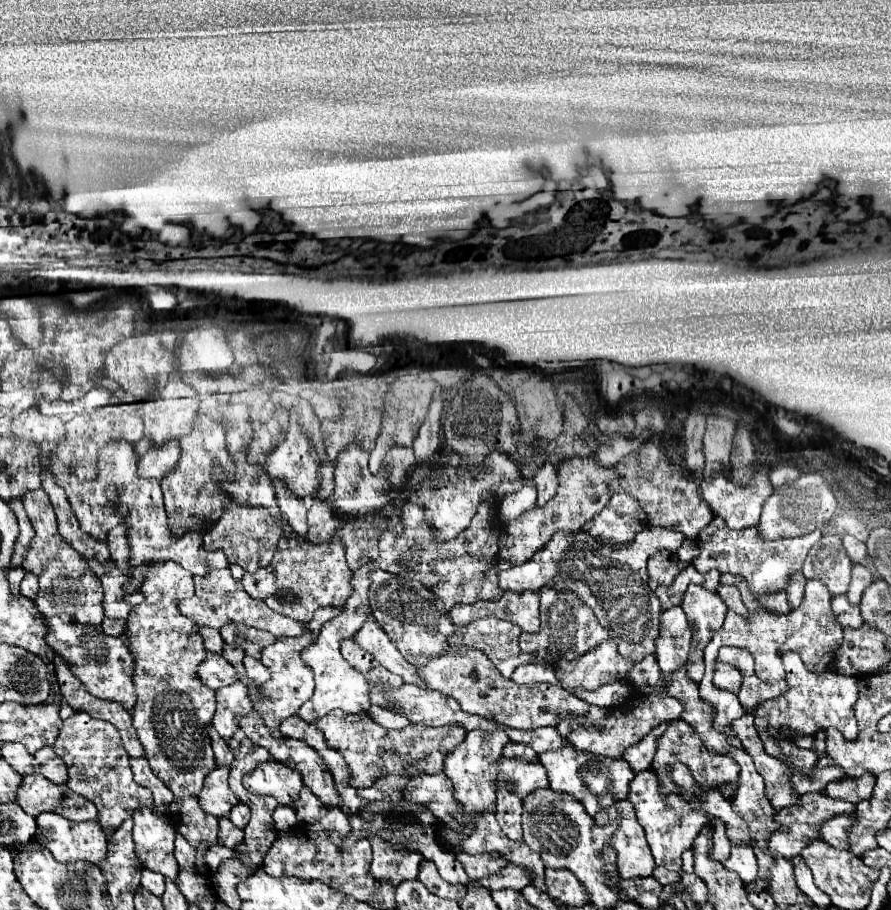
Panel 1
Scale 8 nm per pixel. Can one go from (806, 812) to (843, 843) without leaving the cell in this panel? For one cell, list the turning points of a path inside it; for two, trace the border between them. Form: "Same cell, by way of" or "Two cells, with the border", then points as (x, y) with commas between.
Two cells, with the border (820, 825), (824, 821), (837, 817), (838, 815), (848, 816), (855, 814)

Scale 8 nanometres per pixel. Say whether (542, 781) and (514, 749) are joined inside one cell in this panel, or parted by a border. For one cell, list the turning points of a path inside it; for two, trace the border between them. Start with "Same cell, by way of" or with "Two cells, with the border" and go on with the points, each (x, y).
Two cells, with the border (503, 756), (508, 759), (518, 758), (528, 761), (539, 760)

